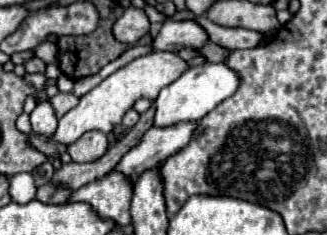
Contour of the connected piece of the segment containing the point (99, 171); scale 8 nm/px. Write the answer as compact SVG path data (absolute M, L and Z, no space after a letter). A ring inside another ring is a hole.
M153 107L145 113L141 113L141 119L137 121L137 125L133 129L129 129L129 133L121 141L117 141L113 147L109 147L101 159L91 161L91 163L61 165L61 169L57 169L55 175L51 177L51 183L65 183L65 189L75 191L77 187L83 187L85 183L105 177L119 163L123 153L127 153L149 127L153 127Z

